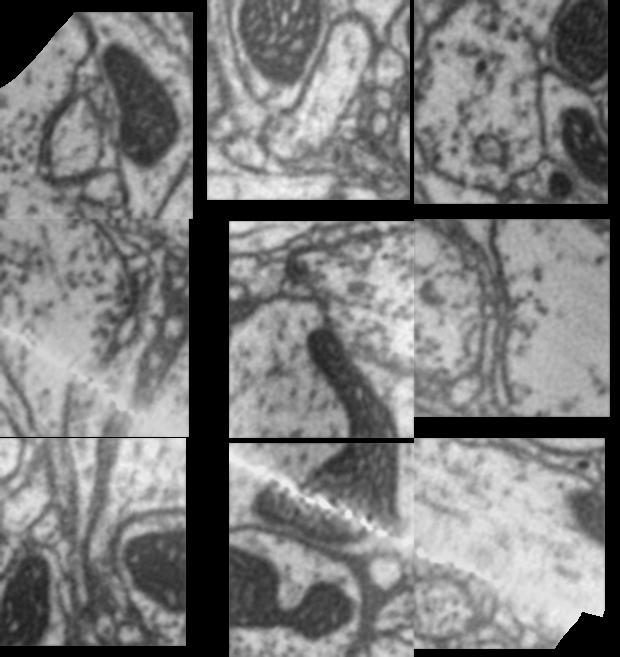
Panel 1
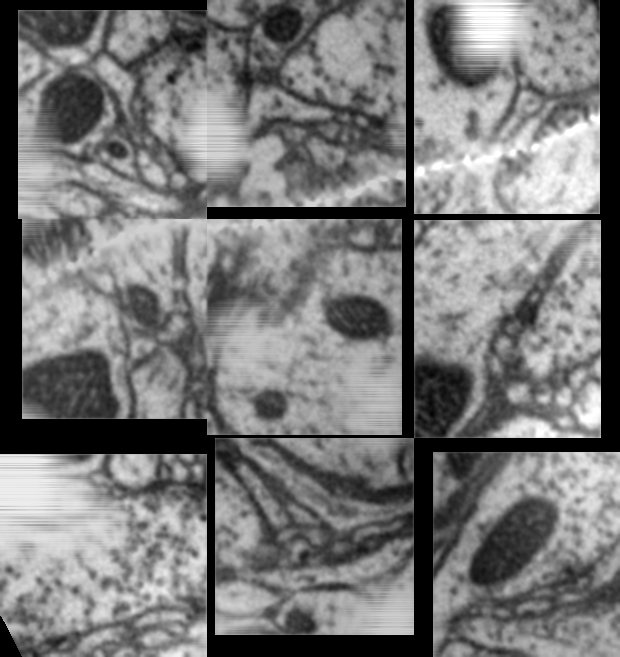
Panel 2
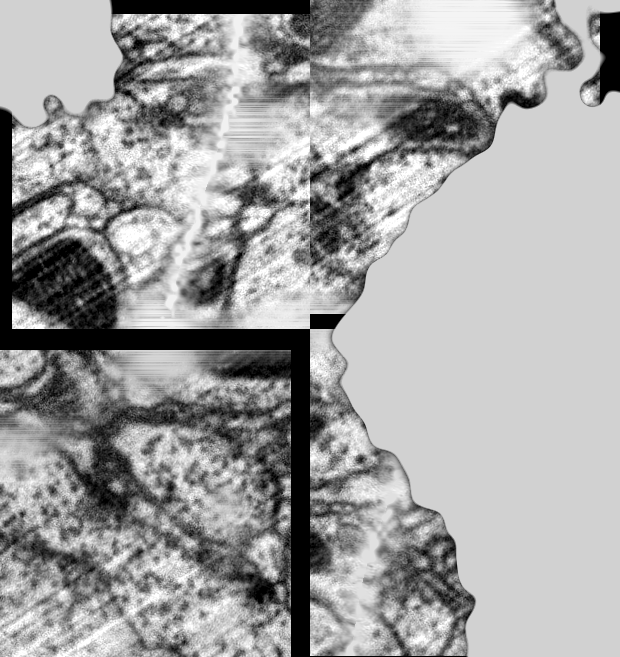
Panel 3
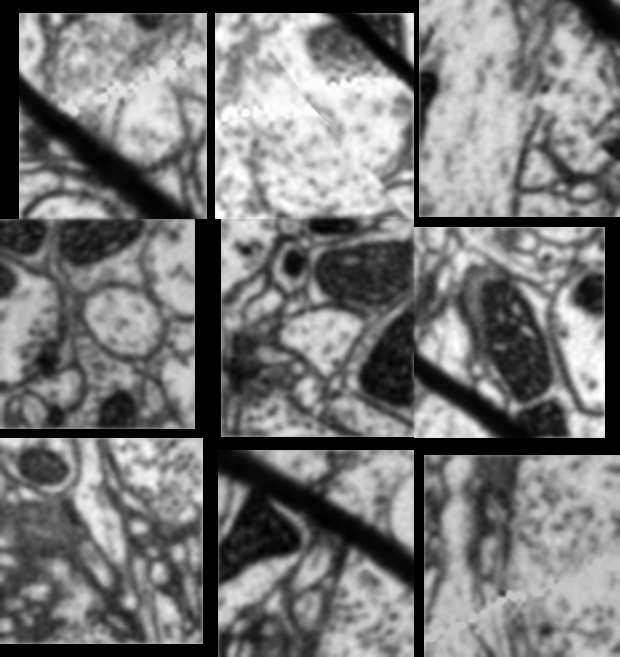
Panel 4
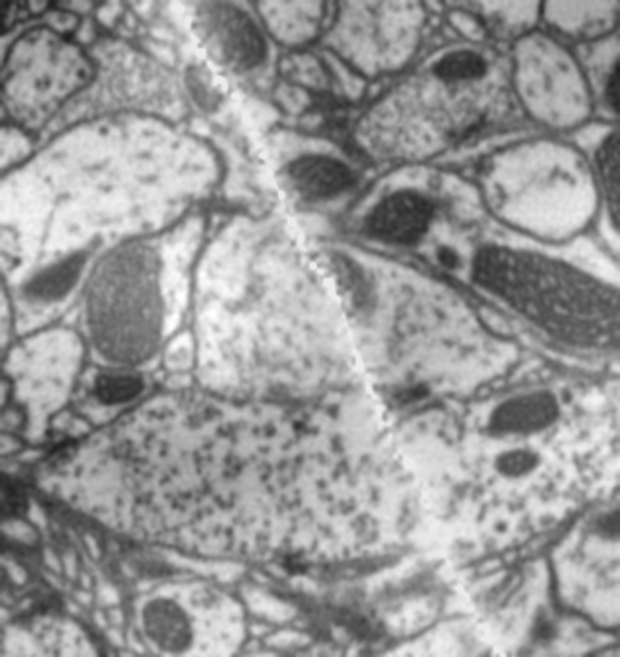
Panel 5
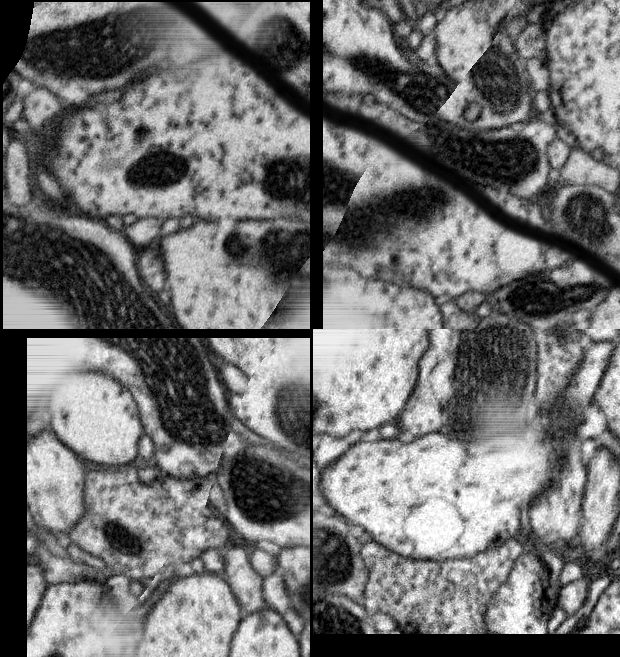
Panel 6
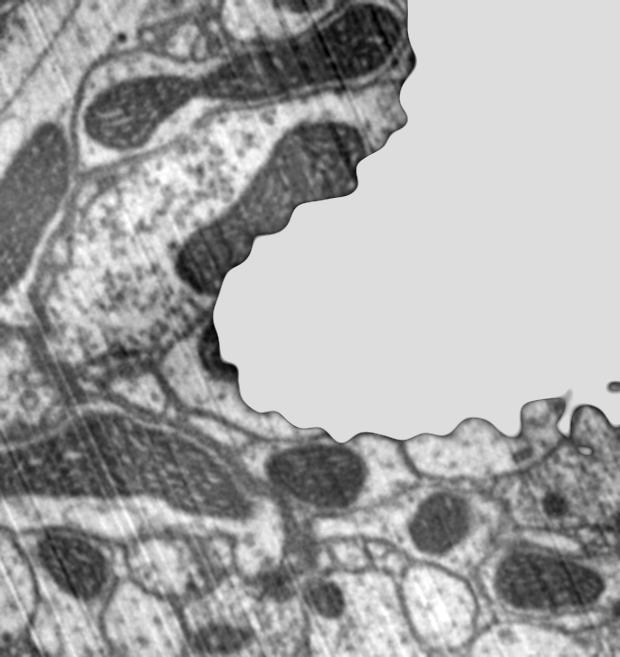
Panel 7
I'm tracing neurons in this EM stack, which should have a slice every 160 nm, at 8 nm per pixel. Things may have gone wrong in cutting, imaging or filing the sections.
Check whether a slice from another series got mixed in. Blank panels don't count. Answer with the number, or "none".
none

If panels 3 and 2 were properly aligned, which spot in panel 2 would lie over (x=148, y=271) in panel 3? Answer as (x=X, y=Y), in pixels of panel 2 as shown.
(x=148, y=401)

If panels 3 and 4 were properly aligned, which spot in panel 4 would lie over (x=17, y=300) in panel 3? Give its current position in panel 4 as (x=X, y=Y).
(x=433, y=180)

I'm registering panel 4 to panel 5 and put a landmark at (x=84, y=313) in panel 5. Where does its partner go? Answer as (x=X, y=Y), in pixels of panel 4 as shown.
(x=364, y=324)

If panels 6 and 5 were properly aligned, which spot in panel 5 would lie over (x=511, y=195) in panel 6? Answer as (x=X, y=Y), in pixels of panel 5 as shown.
(x=134, y=529)

